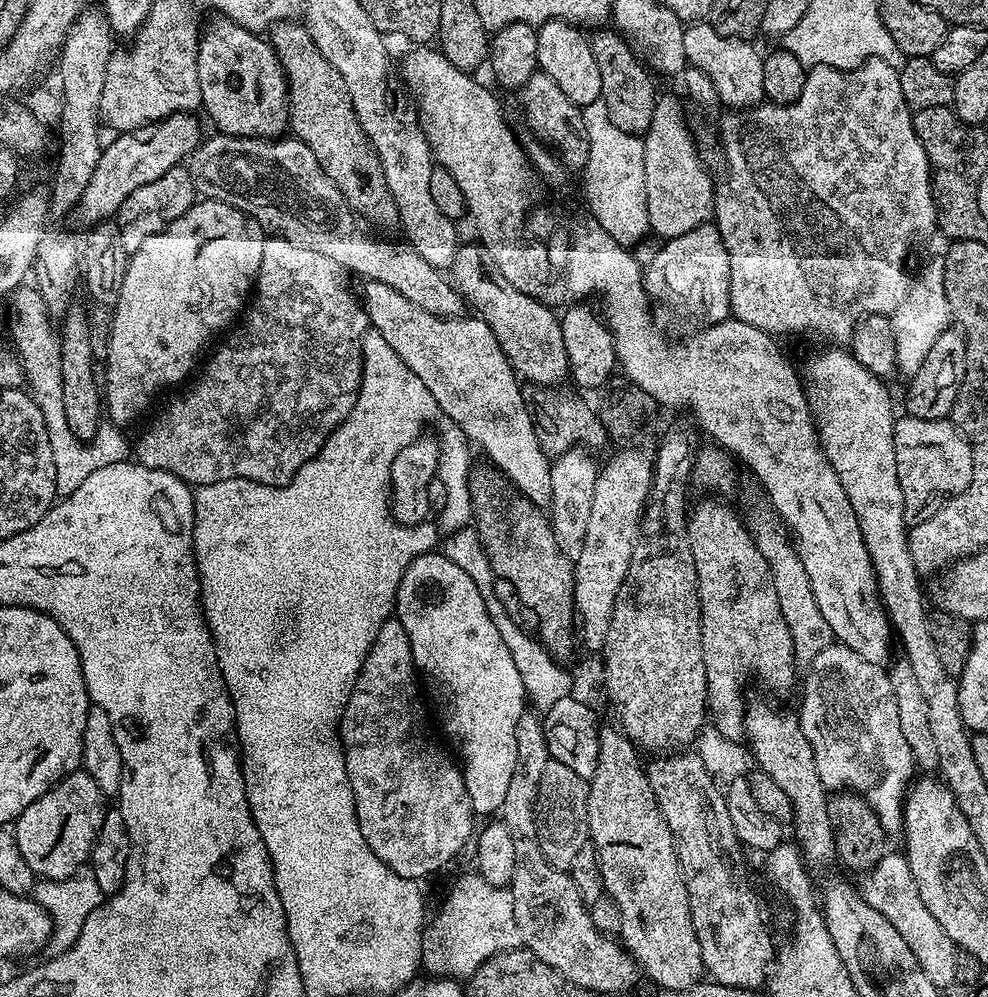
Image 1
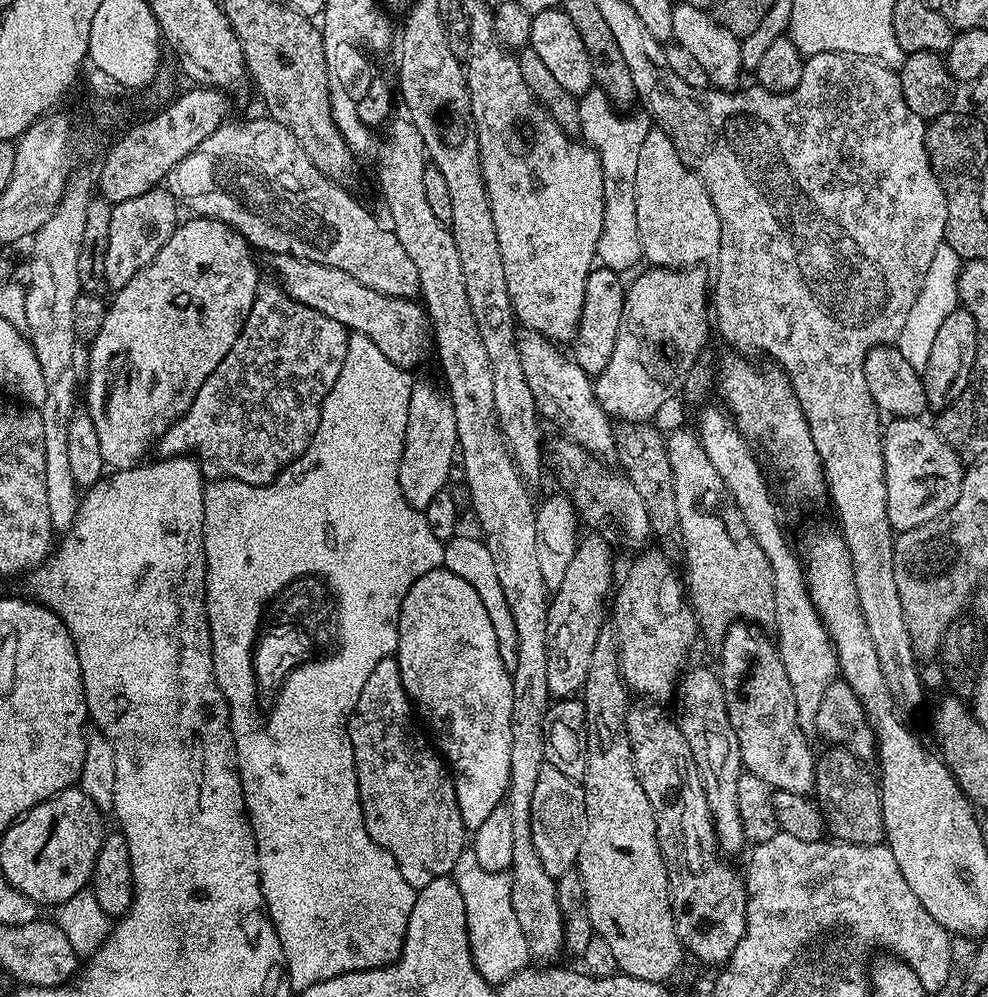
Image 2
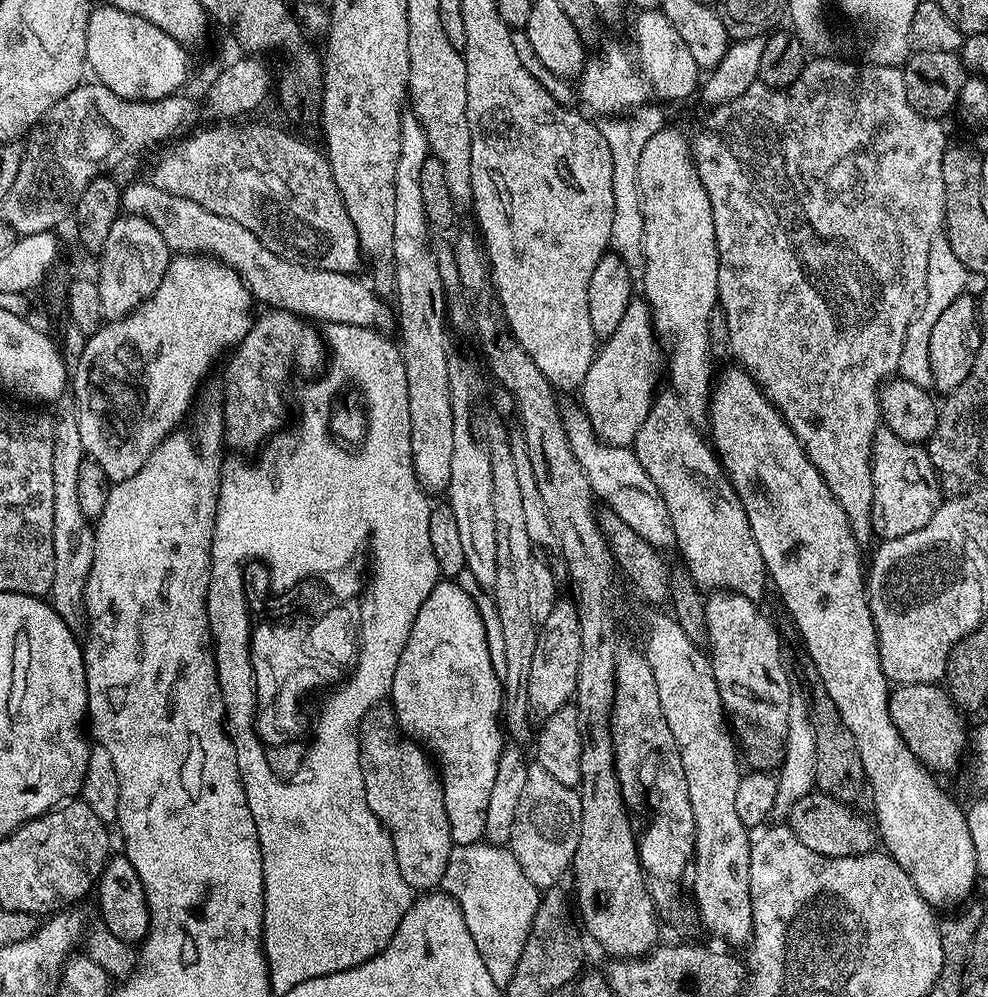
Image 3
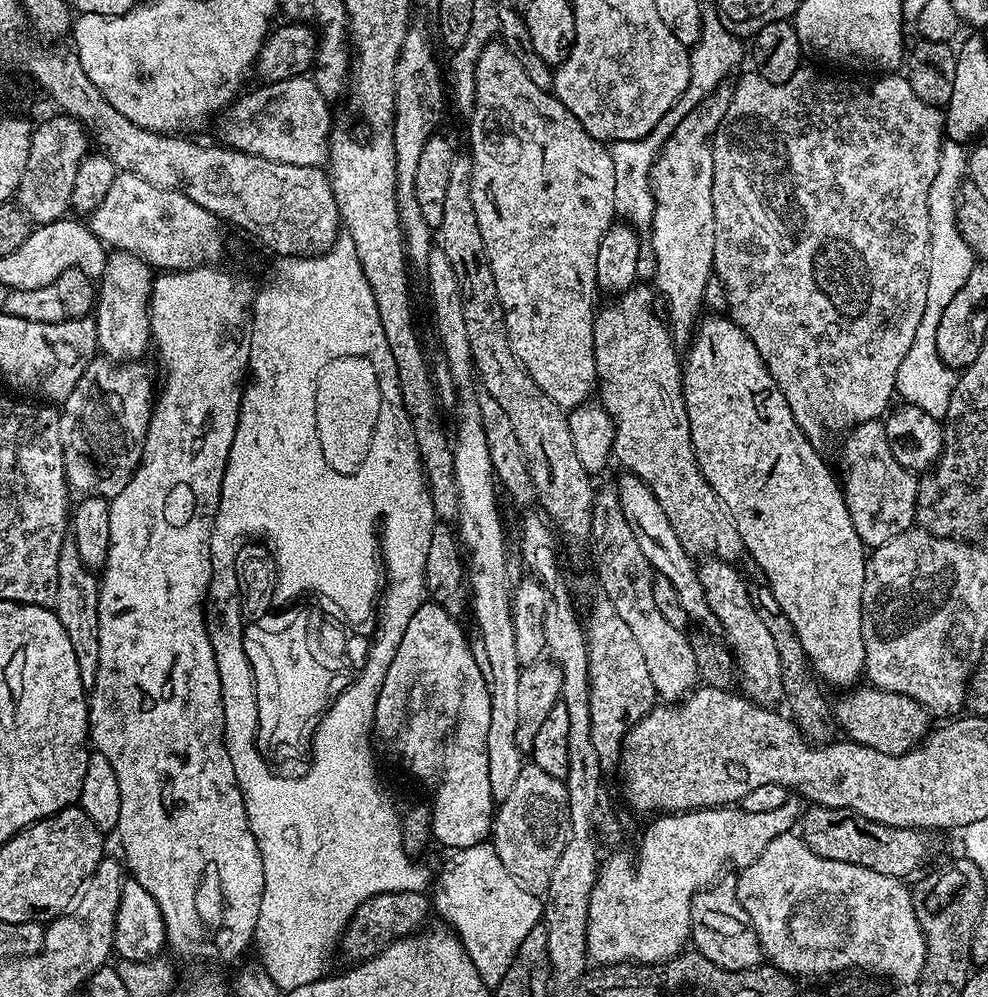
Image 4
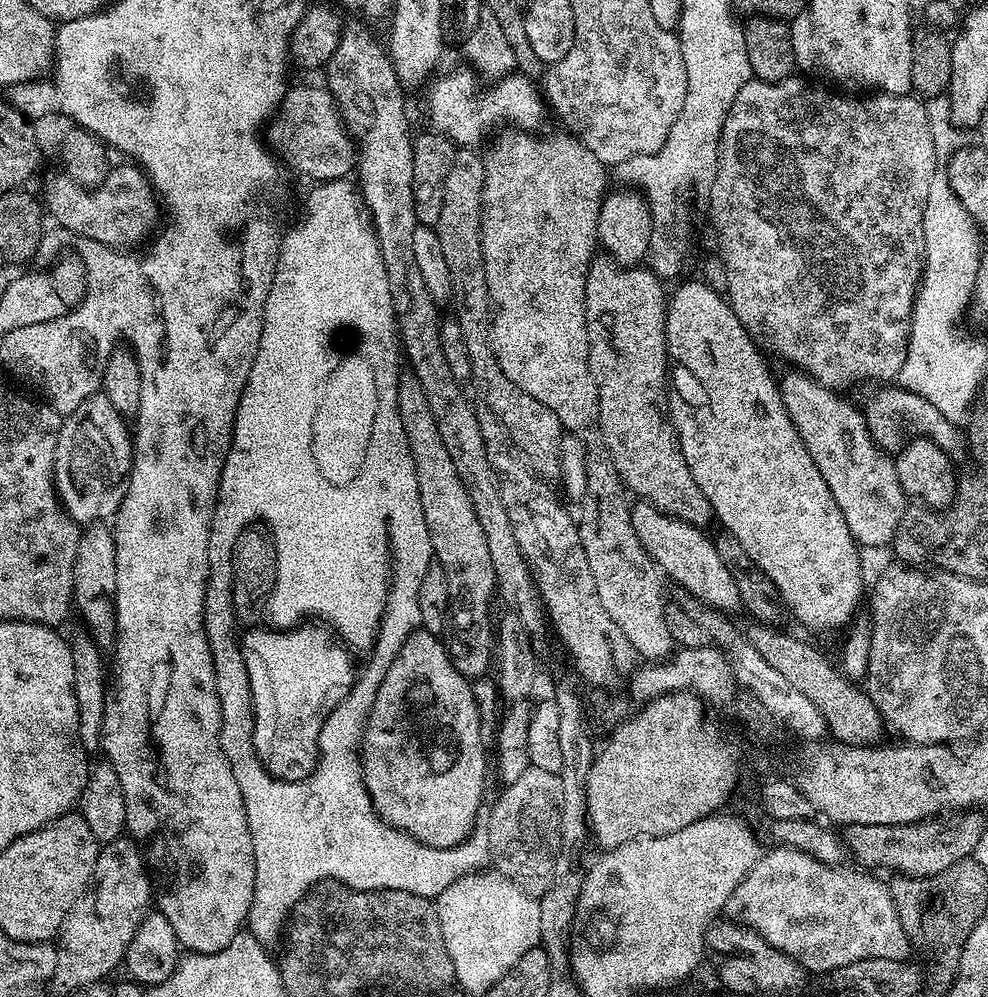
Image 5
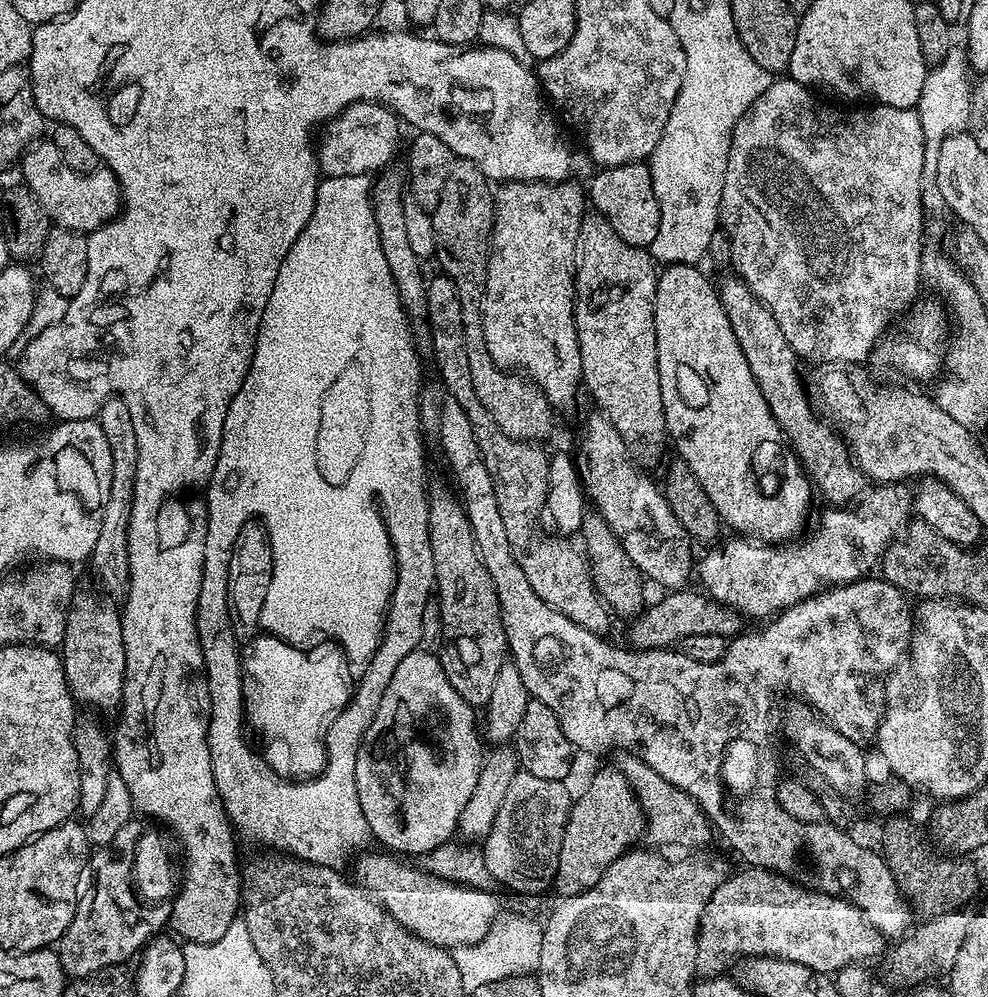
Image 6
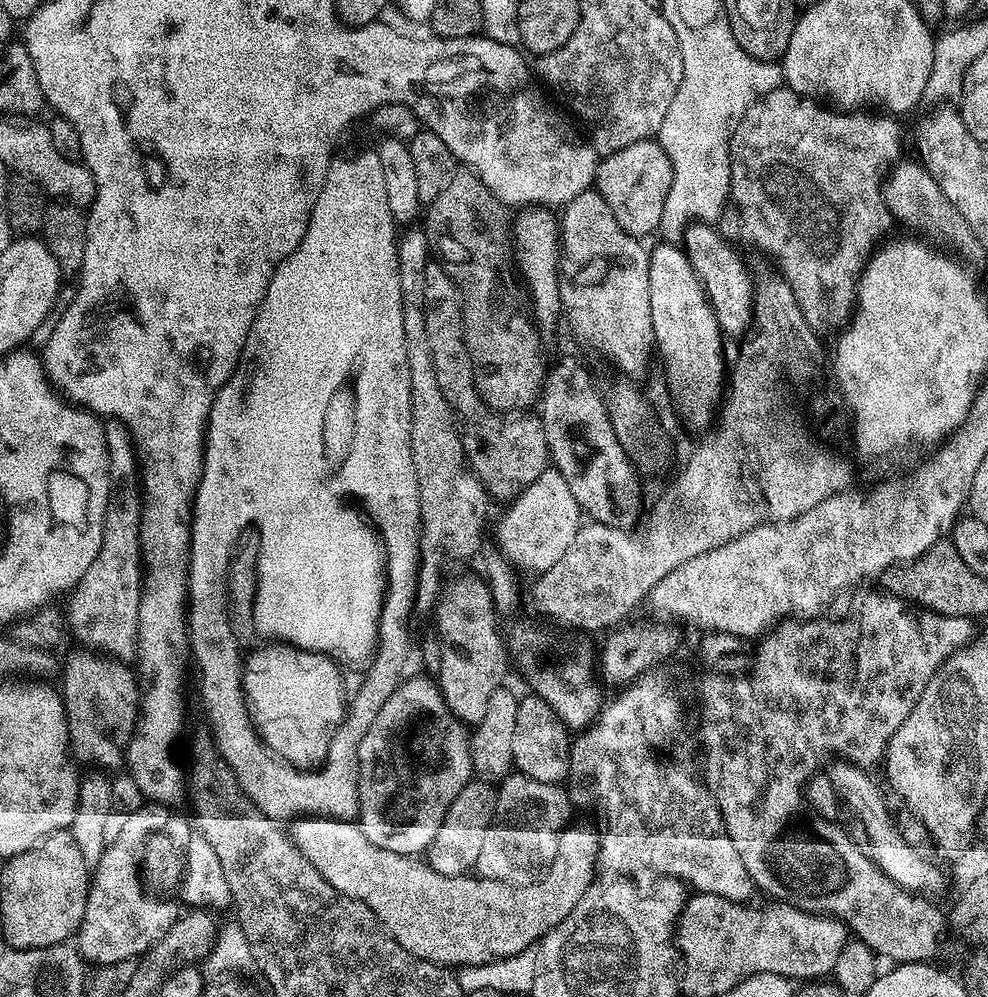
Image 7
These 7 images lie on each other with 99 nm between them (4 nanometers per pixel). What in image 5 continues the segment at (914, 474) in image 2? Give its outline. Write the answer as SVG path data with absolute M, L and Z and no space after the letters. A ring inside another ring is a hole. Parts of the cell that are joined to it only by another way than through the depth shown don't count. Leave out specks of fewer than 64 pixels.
M788 371L792 372L781 375L778 380L782 406L786 406L798 438L802 438L810 458L814 458L814 466L818 466L830 494L834 494L834 502L838 502L850 534L865 549L891 545L904 509L910 504L898 482L893 457L872 441L863 411L857 405L855 408L847 404L840 394L818 383L807 372Z

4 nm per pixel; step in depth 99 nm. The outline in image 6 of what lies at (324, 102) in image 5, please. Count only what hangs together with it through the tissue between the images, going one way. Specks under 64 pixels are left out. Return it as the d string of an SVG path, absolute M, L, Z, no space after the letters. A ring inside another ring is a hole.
M359 100L346 106L338 116L323 125L319 133L318 159L321 173L325 177L367 176L387 169L400 144L400 128L402 129L400 117L386 104Z

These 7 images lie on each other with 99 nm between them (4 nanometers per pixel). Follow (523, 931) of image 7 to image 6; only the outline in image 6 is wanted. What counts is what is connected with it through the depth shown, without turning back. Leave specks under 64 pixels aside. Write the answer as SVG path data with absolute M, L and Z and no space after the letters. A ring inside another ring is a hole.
M615 767L608 768L605 772L600 772L584 788L581 796L577 795L572 801L572 809L568 811L568 821L566 830L562 838L562 850L558 854L558 866L556 867L556 878L554 881L555 891L560 891L561 897L567 898L576 896L580 892L585 892L590 886L606 874L606 870L611 864L624 855L633 847L632 844L636 839L643 837L646 832L646 821L644 812L640 809L640 804L632 792L631 786L628 785L628 779L623 772ZM392 854L384 855L388 856L361 855L355 861L355 879L405 930L413 932L418 938L449 950L477 944L501 915L500 900L492 890L453 884L451 880L433 876L423 867L415 868L412 865L415 863L405 862Z

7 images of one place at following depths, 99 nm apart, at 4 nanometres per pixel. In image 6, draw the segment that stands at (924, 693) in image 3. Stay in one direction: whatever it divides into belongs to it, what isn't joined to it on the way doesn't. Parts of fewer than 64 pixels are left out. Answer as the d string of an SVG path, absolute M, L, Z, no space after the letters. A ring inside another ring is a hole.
M672 590L661 598L657 604L649 603L631 621L632 629L628 632L627 643L633 649L672 648L691 636L723 636L731 638L741 631L742 617L733 608L719 604L707 594L699 591ZM700 595L700 596L699 596ZM649 607L649 608L648 608ZM648 608L648 609L647 609ZM632 643L632 644L631 644Z

